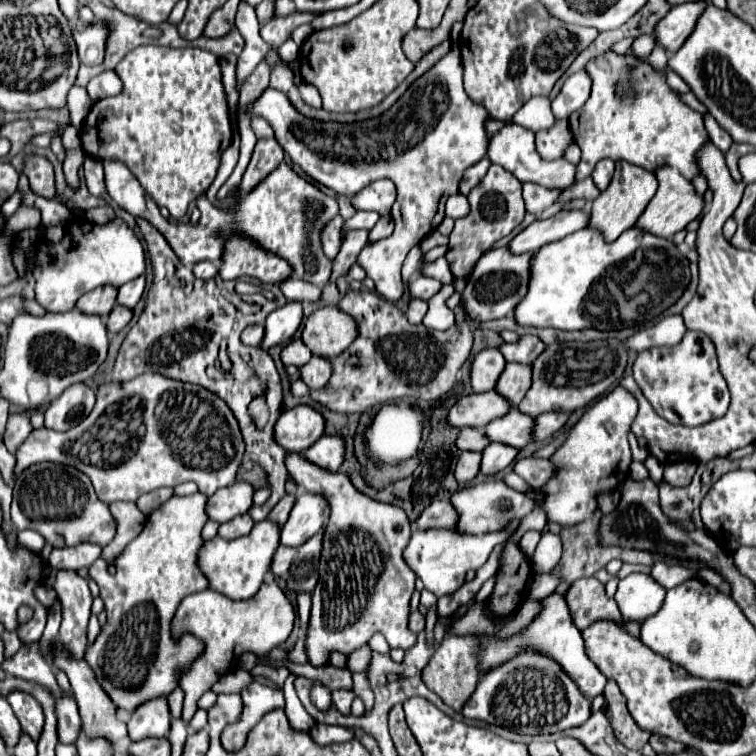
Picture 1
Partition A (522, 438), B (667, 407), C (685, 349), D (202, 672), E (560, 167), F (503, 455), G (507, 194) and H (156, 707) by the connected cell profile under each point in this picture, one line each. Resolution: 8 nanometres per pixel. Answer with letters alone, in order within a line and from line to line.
A
B C
D
E
F
G
H

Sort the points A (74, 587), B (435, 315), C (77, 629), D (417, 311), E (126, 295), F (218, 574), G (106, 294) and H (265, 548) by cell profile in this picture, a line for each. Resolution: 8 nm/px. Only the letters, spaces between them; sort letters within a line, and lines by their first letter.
A C
B
D
E
F H
G

